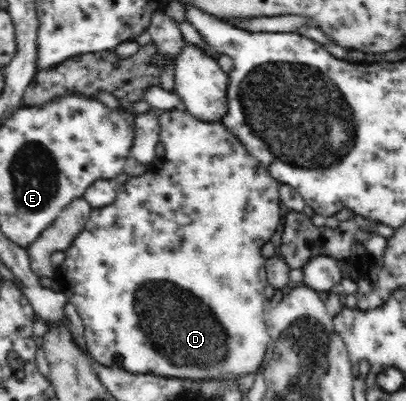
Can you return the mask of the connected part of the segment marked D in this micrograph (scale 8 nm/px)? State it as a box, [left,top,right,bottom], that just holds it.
[54,108,284,380]

